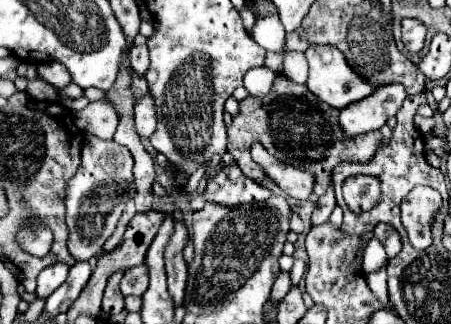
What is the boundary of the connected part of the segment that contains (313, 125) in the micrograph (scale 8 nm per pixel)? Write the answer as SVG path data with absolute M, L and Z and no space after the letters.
M278 75L274 79L272 91L266 97L246 97L240 101L240 111L236 117L232 117L232 123L226 125L228 129L228 153L236 159L238 167L256 183L262 183L266 179L262 167L254 163L250 157L252 143L260 143L266 147L268 153L278 157L280 161L294 165L296 169L310 171L316 177L314 193L322 197L330 185L332 169L338 163L368 163L376 155L380 147L380 131L366 133L364 137L354 137L348 141L340 133L338 125L338 109L332 109L324 105L316 95L310 93L306 85L298 85L290 81L284 75Z

